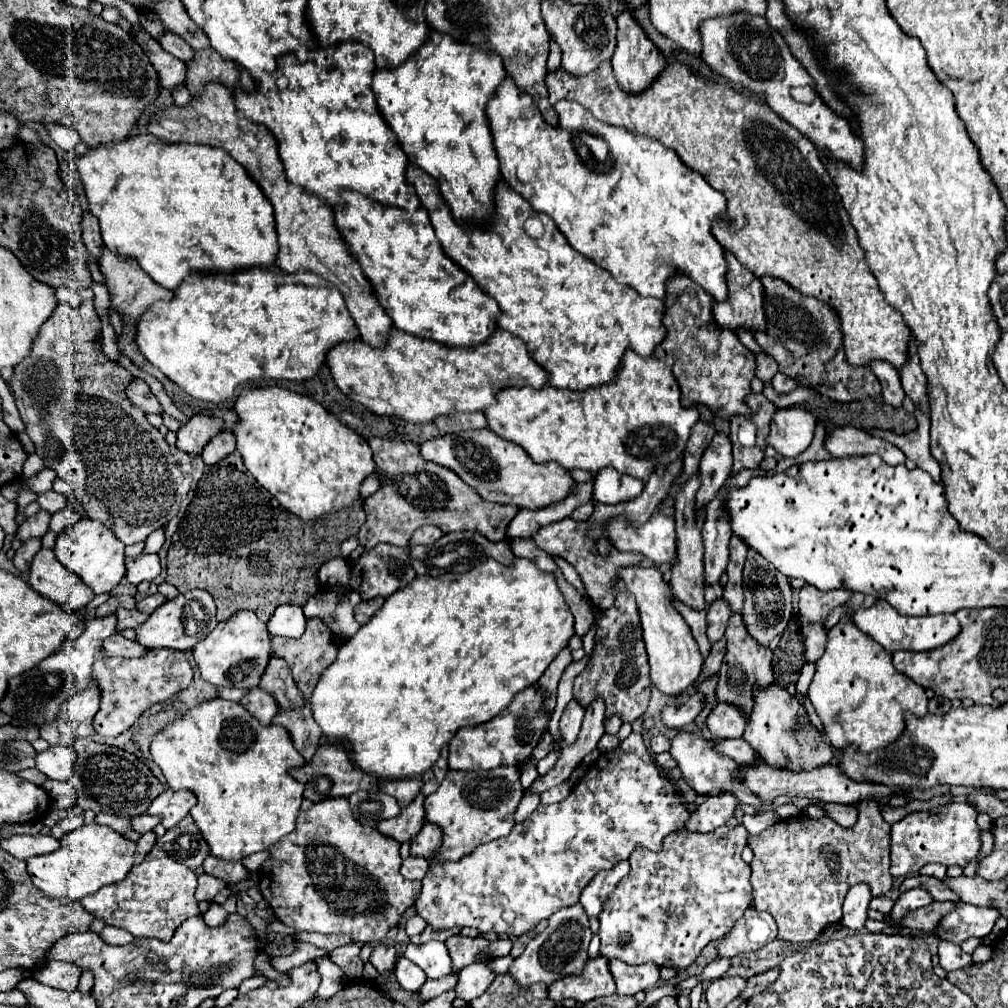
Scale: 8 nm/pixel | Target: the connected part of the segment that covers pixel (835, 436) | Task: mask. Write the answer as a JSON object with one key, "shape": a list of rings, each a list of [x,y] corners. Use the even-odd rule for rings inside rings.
{"shape":[[[843,426],[837,428],[825,442],[825,448],[841,458],[841,456],[863,456],[863,454],[877,454],[883,458],[883,462],[887,464],[901,464],[905,462],[905,454],[895,448],[893,444],[889,444],[883,438],[871,436],[863,430],[855,430],[853,426]]]}

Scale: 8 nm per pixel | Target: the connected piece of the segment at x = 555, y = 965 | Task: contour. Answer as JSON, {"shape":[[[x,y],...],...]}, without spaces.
{"shape":[[[581,904],[567,906],[555,912],[549,918],[549,926],[527,944],[525,952],[519,958],[513,960],[509,968],[509,976],[523,988],[533,986],[537,982],[551,986],[555,980],[561,980],[567,976],[579,976],[589,962],[589,956],[587,956],[589,942],[591,942],[591,930],[589,930],[589,918],[583,912],[583,906]]]}

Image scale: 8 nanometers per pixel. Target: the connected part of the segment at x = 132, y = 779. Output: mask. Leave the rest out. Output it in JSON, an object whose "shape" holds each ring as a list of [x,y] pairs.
{"shape":[[[75,740],[73,748],[77,752],[77,762],[69,782],[77,792],[77,804],[83,810],[133,818],[145,814],[151,800],[155,800],[163,792],[163,786],[153,776],[153,772],[137,756],[121,748],[97,744],[93,740]]]}

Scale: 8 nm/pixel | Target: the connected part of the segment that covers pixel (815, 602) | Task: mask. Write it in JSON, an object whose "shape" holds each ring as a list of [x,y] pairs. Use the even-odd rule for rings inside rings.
{"shape":[[[805,584],[799,592],[799,622],[803,626],[805,636],[805,658],[807,662],[815,662],[821,658],[827,646],[827,630],[825,618],[827,614],[843,606],[849,600],[847,590],[829,590],[823,592],[811,584]]]}

